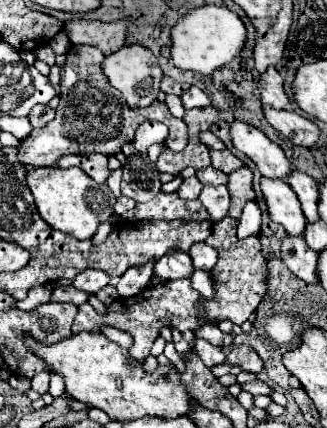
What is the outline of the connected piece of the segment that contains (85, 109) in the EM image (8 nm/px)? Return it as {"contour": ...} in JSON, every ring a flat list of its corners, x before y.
{"contour":[[90,45,70,47,60,73,60,105,56,109,56,119,42,129,34,129,26,139,22,139,22,143,18,145,18,159,22,161,22,165,26,165,28,169,52,167,62,155,68,153,114,155,126,143,132,143,136,129,144,121,160,121,168,127,168,149,182,151,186,147,186,123,182,119,176,119,162,101,154,101,150,107,144,109,130,109,126,101,122,101,122,95,106,81,106,75,102,73,104,59,106,55]]}

